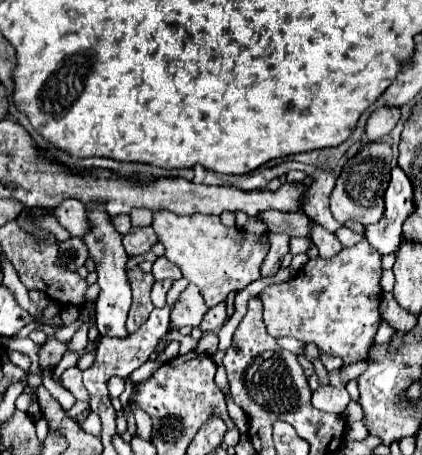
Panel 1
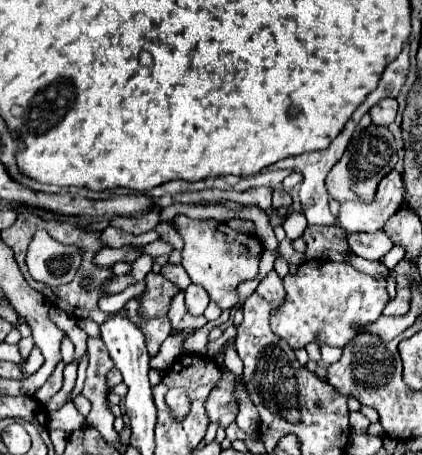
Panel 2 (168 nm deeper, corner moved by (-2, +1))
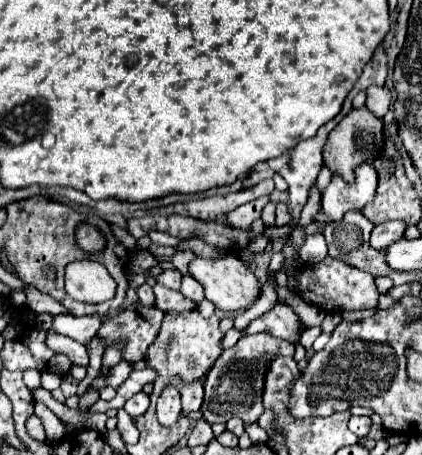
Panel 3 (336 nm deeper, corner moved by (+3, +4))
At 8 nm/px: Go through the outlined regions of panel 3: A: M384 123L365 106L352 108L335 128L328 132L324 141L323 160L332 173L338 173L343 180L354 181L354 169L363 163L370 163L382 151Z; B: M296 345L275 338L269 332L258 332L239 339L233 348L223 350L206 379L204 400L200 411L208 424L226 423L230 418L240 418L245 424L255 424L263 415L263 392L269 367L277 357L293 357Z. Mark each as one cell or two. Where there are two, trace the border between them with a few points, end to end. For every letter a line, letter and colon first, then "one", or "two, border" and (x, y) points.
A: one
B: one

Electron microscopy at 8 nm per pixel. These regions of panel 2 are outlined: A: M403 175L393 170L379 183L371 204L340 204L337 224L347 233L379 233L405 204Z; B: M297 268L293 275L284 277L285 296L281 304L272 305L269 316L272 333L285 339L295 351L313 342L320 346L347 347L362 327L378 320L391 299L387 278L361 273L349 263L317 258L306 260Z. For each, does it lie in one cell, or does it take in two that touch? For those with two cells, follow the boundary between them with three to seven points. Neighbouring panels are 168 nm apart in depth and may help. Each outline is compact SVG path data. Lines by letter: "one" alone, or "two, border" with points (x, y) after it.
A: one
B: one

